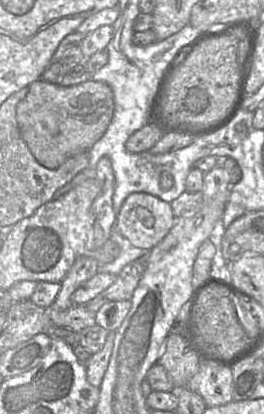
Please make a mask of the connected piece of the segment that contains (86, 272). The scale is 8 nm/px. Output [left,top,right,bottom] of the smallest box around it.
[51,256,100,311]

